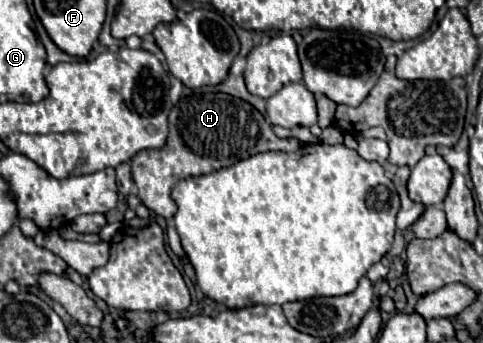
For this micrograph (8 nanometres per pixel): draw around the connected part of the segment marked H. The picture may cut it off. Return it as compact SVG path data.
M190 92L180 98L180 104L170 112L168 142L160 150L140 150L132 160L132 180L138 186L138 198L148 210L170 220L176 212L176 204L170 198L172 186L188 176L202 176L224 166L232 166L244 158L260 152L280 150L294 152L300 148L296 138L278 138L264 116L248 102L230 94Z

